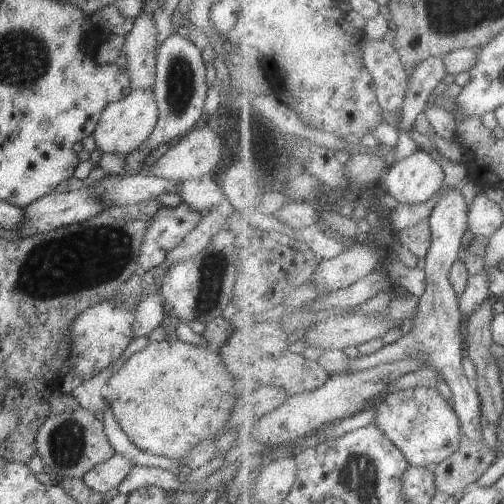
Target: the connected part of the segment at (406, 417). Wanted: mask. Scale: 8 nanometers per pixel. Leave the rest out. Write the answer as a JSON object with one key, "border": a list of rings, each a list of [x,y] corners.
{"border":[[[437,386],[388,392],[385,401],[376,409],[376,423],[401,447],[412,465],[434,468],[455,455],[464,441],[461,416]]]}

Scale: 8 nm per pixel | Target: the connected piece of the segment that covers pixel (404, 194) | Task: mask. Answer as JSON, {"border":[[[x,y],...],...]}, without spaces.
{"border":[[[418,150],[389,169],[385,184],[393,202],[422,204],[446,187],[446,172],[432,154]]]}

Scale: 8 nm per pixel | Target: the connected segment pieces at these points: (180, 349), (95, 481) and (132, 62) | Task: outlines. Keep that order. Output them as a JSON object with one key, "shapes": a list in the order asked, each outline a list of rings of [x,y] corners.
{"shapes":[[[[170,340],[170,341],[151,341],[146,343],[145,347],[134,354],[131,354],[124,362],[123,365],[107,380],[105,399],[109,406],[112,408],[114,418],[118,422],[118,426],[128,436],[130,442],[140,448],[140,450],[148,451],[152,454],[166,456],[168,458],[179,459],[186,456],[197,444],[200,444],[202,440],[212,440],[212,434],[218,436],[221,432],[221,428],[226,424],[228,420],[228,414],[236,402],[237,396],[234,392],[234,384],[236,382],[228,372],[226,372],[226,366],[224,362],[220,360],[220,354],[215,348],[204,348],[193,344],[185,343],[181,340]]],[[[115,453],[108,461],[97,464],[84,474],[84,484],[94,492],[102,492],[117,487],[124,481],[134,465],[128,458]]],[[[141,13],[133,20],[132,30],[123,40],[121,52],[126,57],[125,71],[132,90],[152,89],[157,61],[156,29],[152,13]]]]}

